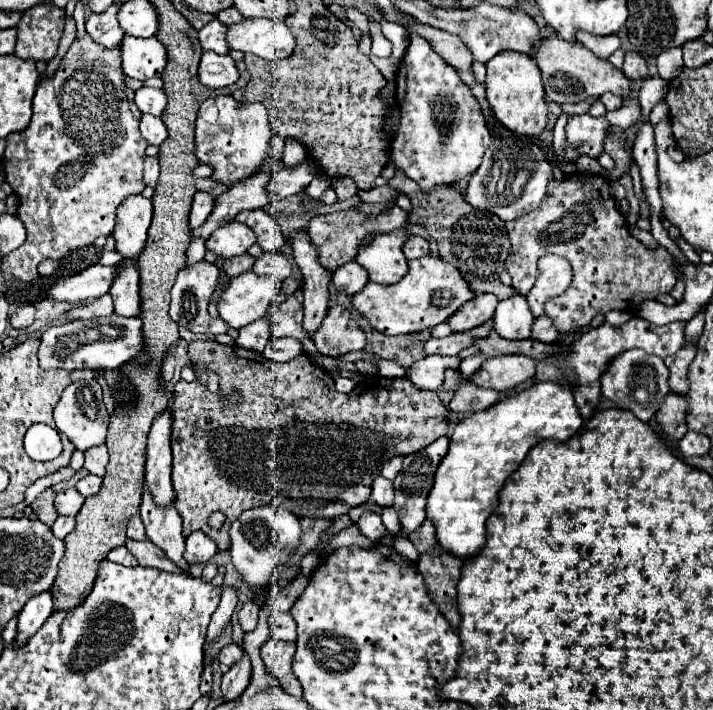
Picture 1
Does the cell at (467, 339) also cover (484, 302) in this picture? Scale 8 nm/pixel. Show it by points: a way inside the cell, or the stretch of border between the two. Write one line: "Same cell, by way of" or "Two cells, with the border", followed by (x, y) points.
Two cells, with the border (453, 333), (462, 333), (470, 331), (471, 329), (480, 327), (489, 319), (494, 318)

